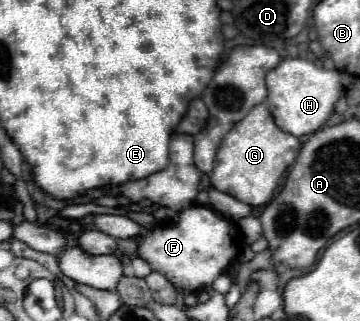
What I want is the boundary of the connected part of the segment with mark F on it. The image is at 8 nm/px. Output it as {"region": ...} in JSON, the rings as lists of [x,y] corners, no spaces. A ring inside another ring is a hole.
{"region":[[[192,205],[186,211],[180,211],[176,223],[172,223],[168,227],[154,227],[154,229],[150,229],[142,237],[142,243],[138,247],[138,257],[148,261],[154,271],[166,275],[166,279],[170,279],[170,283],[174,283],[176,291],[196,293],[202,287],[210,287],[218,279],[218,275],[228,271],[228,267],[234,263],[234,259],[238,255],[238,247],[240,247],[240,231],[238,231],[234,221],[222,217],[212,207]]]}

